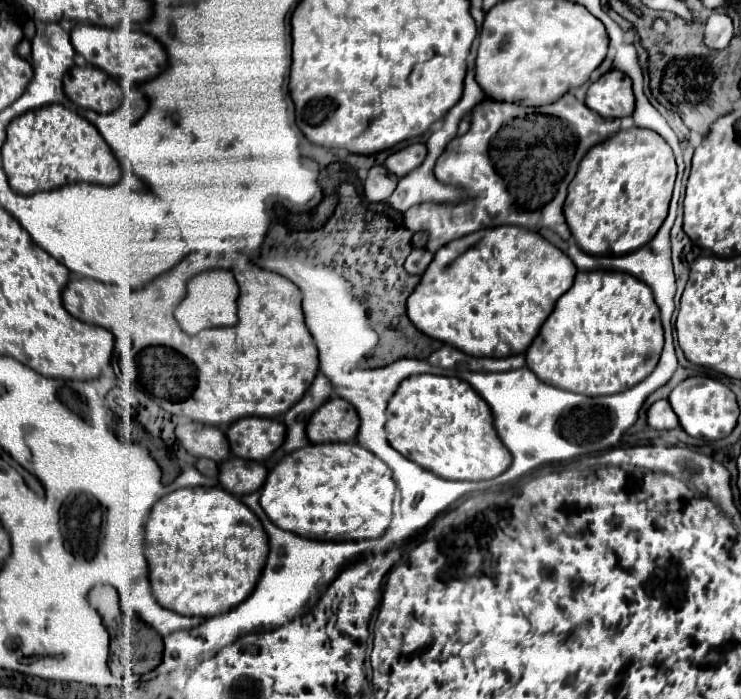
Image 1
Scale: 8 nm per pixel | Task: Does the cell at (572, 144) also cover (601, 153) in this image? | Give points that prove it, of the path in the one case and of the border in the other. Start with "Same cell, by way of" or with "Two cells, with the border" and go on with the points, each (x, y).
Two cells, with the border (565, 199), (569, 184), (576, 176), (577, 168), (583, 156), (595, 144), (601, 143), (604, 139), (609, 139), (615, 132), (620, 131), (622, 127)

